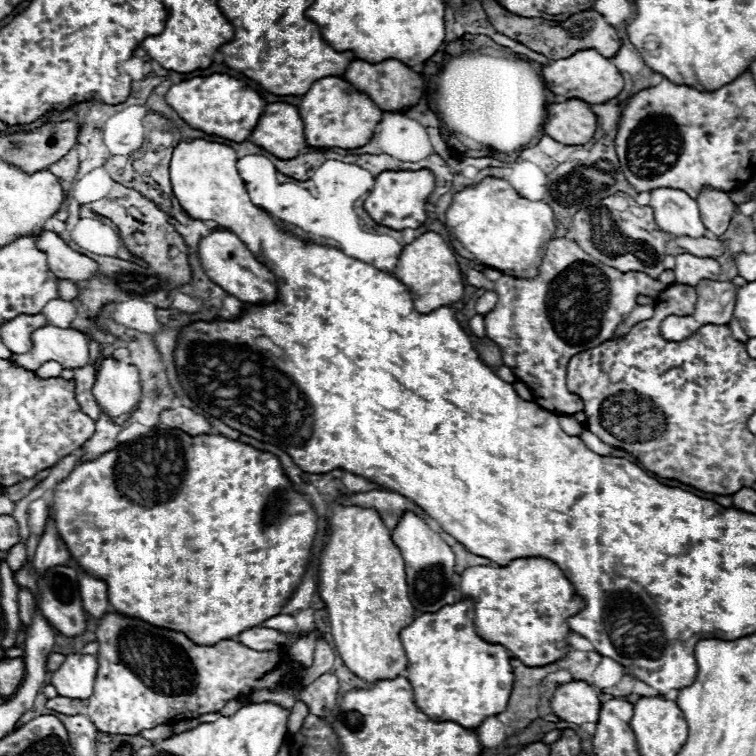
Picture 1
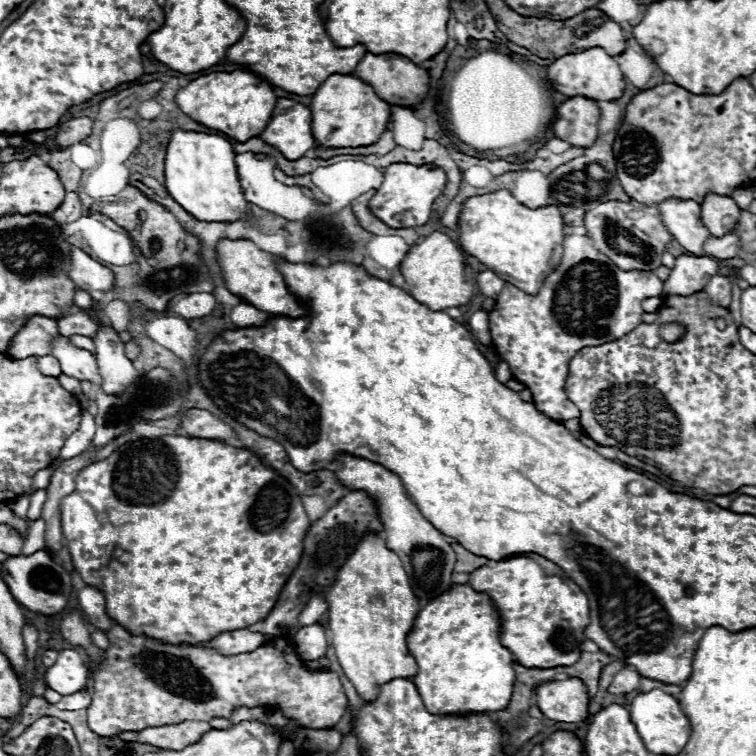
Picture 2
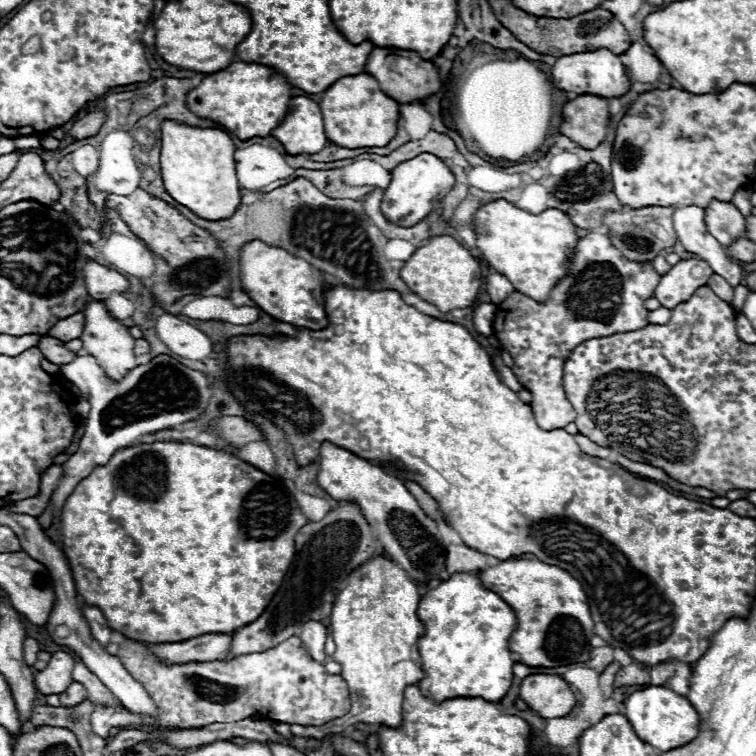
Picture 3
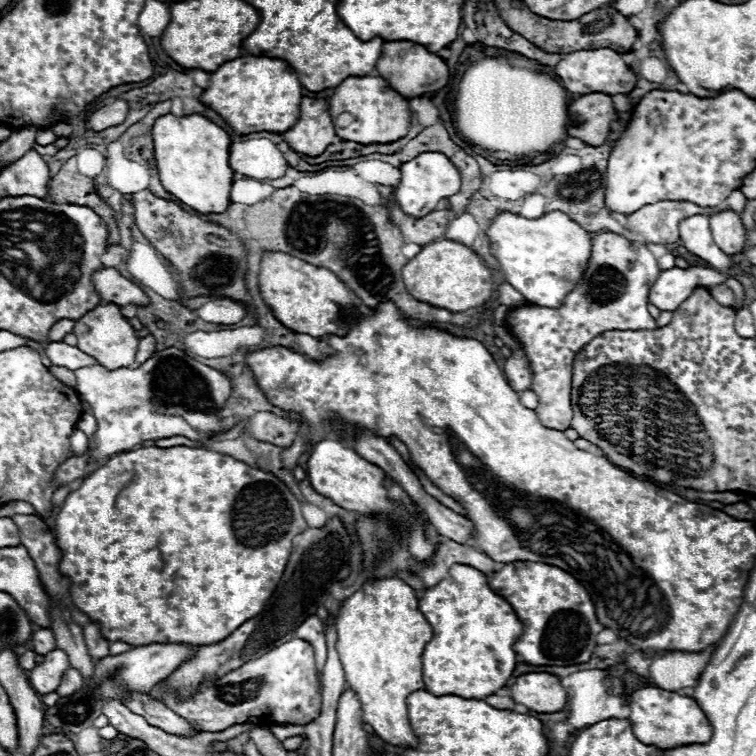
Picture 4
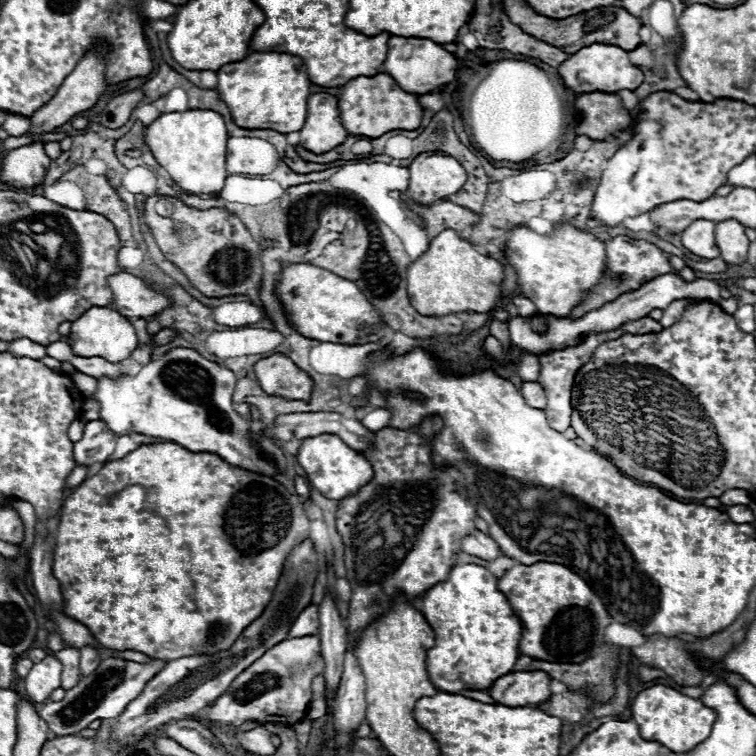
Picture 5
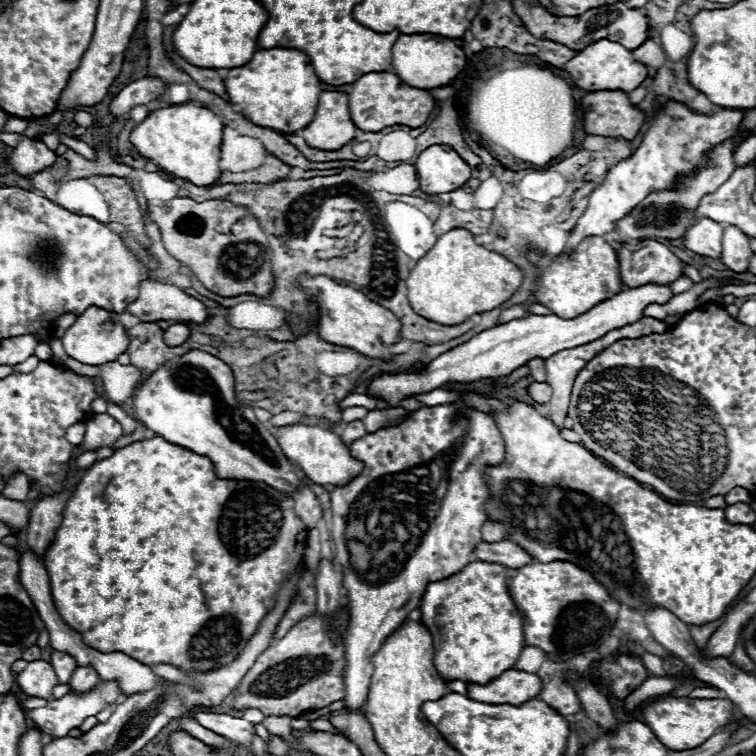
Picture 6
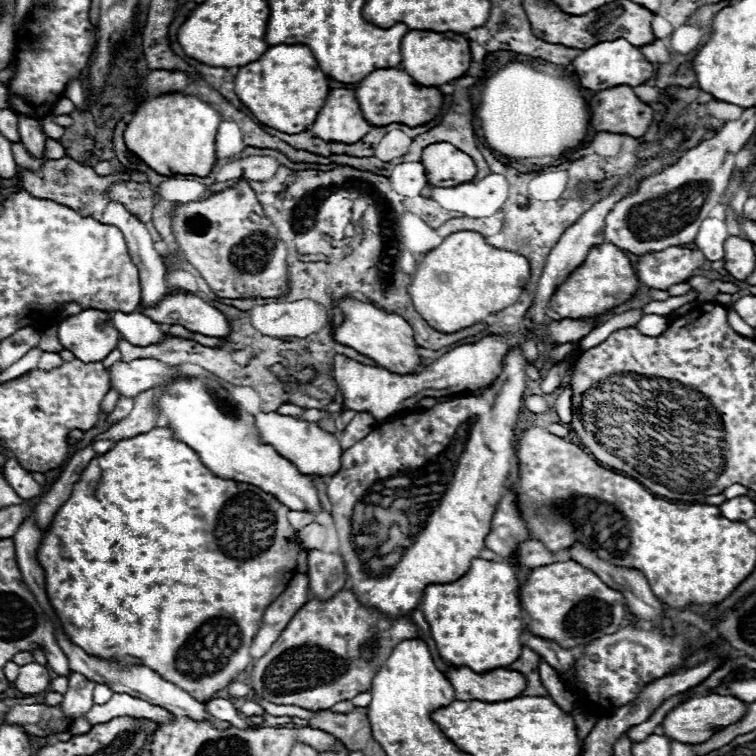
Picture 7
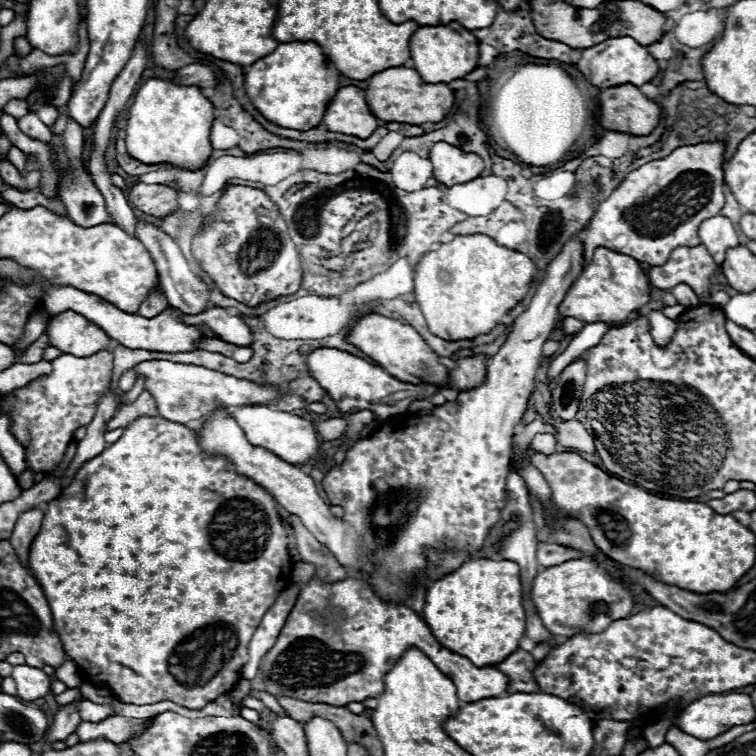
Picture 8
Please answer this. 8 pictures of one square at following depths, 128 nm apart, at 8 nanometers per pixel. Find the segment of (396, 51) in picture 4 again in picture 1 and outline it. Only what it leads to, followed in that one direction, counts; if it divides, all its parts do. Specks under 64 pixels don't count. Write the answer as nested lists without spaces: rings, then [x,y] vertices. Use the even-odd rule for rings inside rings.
[[[354,60],[346,72],[342,74],[346,82],[350,82],[358,92],[368,94],[368,98],[382,110],[382,112],[398,112],[406,110],[410,106],[416,106],[422,90],[424,90],[424,80],[418,72],[412,72],[408,66],[404,66],[398,60],[384,60],[378,64],[368,64],[364,60]]]

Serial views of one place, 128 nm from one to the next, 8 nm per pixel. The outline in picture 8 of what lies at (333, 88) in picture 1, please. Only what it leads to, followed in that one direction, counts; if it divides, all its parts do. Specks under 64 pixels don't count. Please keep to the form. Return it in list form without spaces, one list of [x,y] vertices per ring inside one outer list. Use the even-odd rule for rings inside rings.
[[[388,68],[368,78],[366,102],[370,112],[382,122],[404,122],[404,124],[426,124],[440,122],[446,118],[454,104],[454,92],[446,84],[426,84],[414,68]]]

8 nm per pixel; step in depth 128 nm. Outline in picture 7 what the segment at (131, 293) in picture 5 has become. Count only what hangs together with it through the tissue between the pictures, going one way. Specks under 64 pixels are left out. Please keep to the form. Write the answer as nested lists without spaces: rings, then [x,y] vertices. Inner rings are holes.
[[[166,294],[156,306],[142,306],[140,312],[160,324],[180,324],[204,336],[222,338],[230,330],[224,314],[194,294]]]

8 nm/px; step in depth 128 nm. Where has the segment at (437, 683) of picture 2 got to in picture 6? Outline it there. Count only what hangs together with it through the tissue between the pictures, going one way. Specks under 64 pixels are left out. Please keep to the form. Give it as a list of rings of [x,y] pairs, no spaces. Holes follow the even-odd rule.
[[[470,562],[458,574],[432,582],[420,604],[422,622],[434,638],[434,668],[446,680],[486,684],[510,670],[524,648],[522,616],[508,594],[506,566]]]

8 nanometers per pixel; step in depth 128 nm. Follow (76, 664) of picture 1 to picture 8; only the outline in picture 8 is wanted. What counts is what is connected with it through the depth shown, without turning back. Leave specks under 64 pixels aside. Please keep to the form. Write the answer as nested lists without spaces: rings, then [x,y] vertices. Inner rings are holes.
[[[28,664],[14,666],[12,678],[16,682],[18,698],[22,700],[36,700],[50,692],[50,676],[44,674],[40,668],[32,668]]]

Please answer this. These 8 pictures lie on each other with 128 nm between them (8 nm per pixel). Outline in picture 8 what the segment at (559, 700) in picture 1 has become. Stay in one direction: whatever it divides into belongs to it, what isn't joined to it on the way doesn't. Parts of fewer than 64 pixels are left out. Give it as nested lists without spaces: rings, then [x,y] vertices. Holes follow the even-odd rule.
[[[312,578],[308,584],[304,584],[278,640],[274,642],[274,648],[270,648],[270,652],[266,652],[266,656],[260,660],[260,670],[264,674],[266,692],[272,696],[282,694],[290,698],[300,698],[304,702],[344,706],[348,702],[376,698],[384,690],[380,678],[384,678],[384,674],[394,666],[392,662],[396,662],[408,646],[420,648],[438,666],[438,670],[454,682],[456,694],[462,702],[474,702],[486,696],[504,696],[508,690],[510,680],[500,670],[476,668],[464,656],[452,654],[436,642],[426,622],[414,610],[410,610],[406,604],[396,606],[392,602],[382,602],[364,580],[354,578],[346,578],[334,584],[322,584],[318,578]]]

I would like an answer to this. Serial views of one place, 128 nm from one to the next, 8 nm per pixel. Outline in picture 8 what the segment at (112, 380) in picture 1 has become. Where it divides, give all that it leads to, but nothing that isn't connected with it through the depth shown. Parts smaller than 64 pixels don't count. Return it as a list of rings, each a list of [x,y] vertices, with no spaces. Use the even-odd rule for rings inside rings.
[[[62,312],[48,322],[46,334],[50,344],[60,348],[64,354],[72,354],[78,358],[92,356],[100,350],[106,350],[110,344],[110,336],[90,320],[86,320],[78,312]]]

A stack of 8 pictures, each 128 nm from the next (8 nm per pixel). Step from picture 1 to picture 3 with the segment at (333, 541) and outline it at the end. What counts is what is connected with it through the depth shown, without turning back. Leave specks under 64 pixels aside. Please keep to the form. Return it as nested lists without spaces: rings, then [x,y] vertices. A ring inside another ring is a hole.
[[[384,556],[370,558],[348,574],[348,584],[338,592],[330,614],[330,630],[336,642],[336,652],[330,660],[342,664],[342,678],[348,684],[352,708],[346,716],[324,726],[292,724],[292,734],[322,738],[326,734],[340,734],[356,722],[384,724],[390,728],[400,726],[402,690],[424,676],[416,648],[418,638],[424,634],[424,624],[416,616],[418,604],[420,594],[416,584],[396,562]]]

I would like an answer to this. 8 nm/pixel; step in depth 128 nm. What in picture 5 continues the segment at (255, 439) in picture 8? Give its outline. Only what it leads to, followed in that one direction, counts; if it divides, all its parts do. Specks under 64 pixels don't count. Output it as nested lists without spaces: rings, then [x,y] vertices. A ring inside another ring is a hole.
[[[320,434],[320,436],[304,438],[302,446],[298,450],[298,462],[306,470],[310,486],[332,500],[342,500],[354,492],[358,492],[358,488],[366,486],[374,476],[372,464],[362,454],[358,454],[350,446],[346,446],[334,434]]]

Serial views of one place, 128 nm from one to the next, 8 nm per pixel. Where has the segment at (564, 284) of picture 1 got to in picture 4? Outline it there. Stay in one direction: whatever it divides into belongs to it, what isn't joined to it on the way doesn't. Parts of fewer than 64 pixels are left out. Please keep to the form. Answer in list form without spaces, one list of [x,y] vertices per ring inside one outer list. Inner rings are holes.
[[[600,232],[592,238],[592,252],[582,278],[578,280],[574,290],[564,296],[560,308],[524,304],[520,308],[508,310],[504,328],[520,342],[528,358],[528,366],[532,370],[530,390],[534,390],[538,396],[538,408],[534,408],[534,412],[542,426],[562,432],[570,428],[570,360],[580,348],[584,348],[594,336],[606,330],[656,328],[654,318],[648,314],[646,300],[650,284],[654,284],[658,276],[658,262],[646,246],[636,246],[628,242],[624,236],[612,232]]]

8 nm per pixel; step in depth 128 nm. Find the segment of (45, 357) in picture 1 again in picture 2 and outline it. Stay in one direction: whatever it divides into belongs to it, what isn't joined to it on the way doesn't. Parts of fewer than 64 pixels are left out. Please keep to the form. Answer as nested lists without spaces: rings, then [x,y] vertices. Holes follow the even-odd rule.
[[[58,334],[58,338],[52,342],[52,354],[60,362],[62,372],[66,376],[72,376],[76,380],[90,380],[92,384],[100,386],[100,374],[92,352],[72,346],[70,338],[64,338]]]

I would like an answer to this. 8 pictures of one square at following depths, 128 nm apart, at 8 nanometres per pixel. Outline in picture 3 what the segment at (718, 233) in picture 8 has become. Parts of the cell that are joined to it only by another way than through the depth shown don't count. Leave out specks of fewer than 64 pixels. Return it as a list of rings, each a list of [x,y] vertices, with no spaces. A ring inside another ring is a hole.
[[[678,206],[672,216],[678,242],[692,254],[700,256],[720,274],[732,288],[742,282],[742,268],[724,254],[724,248],[708,234],[704,224],[704,210],[698,206]]]

